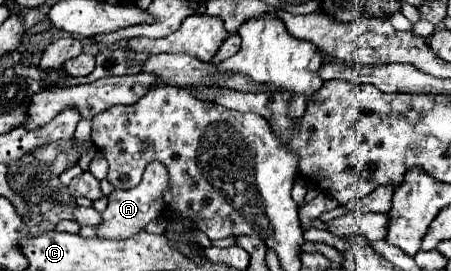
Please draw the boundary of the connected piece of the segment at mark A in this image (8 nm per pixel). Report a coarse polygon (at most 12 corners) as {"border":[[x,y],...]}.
{"border":[[152,161],[132,189],[114,189],[98,235],[126,239],[158,219],[168,189]]}

